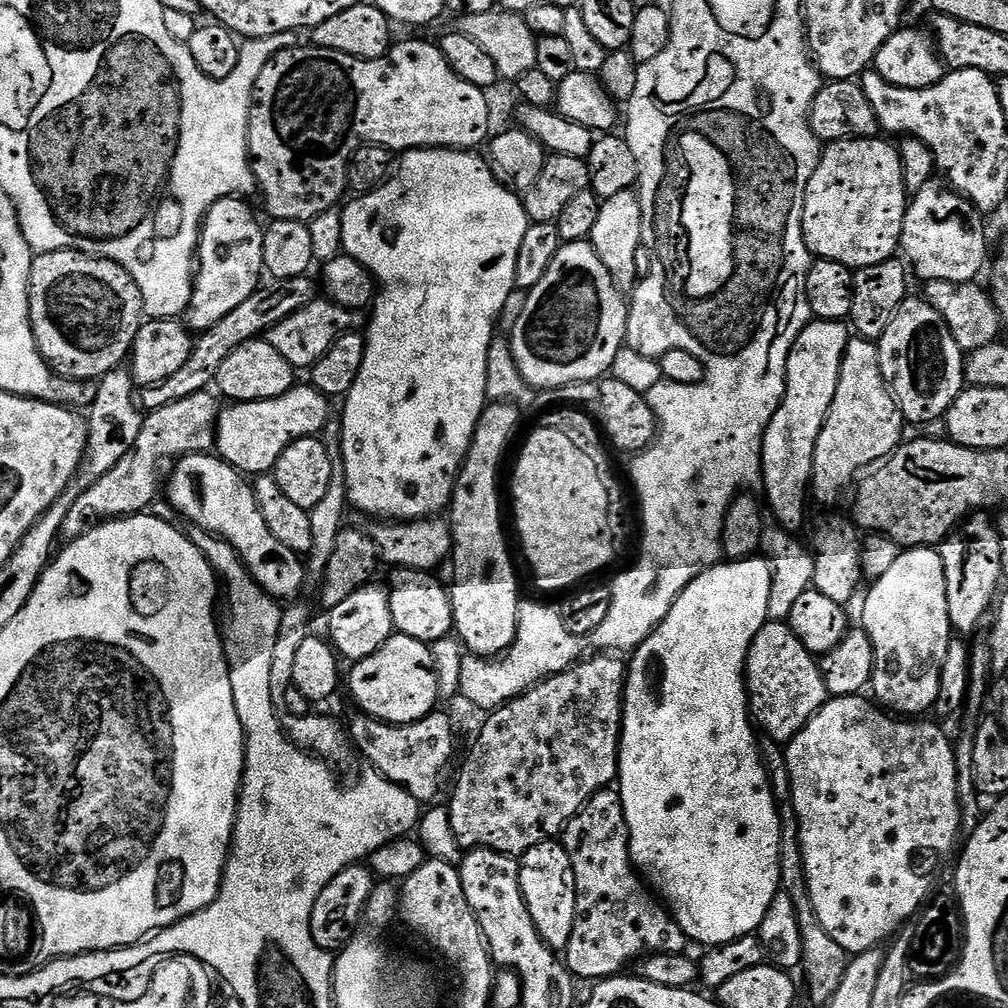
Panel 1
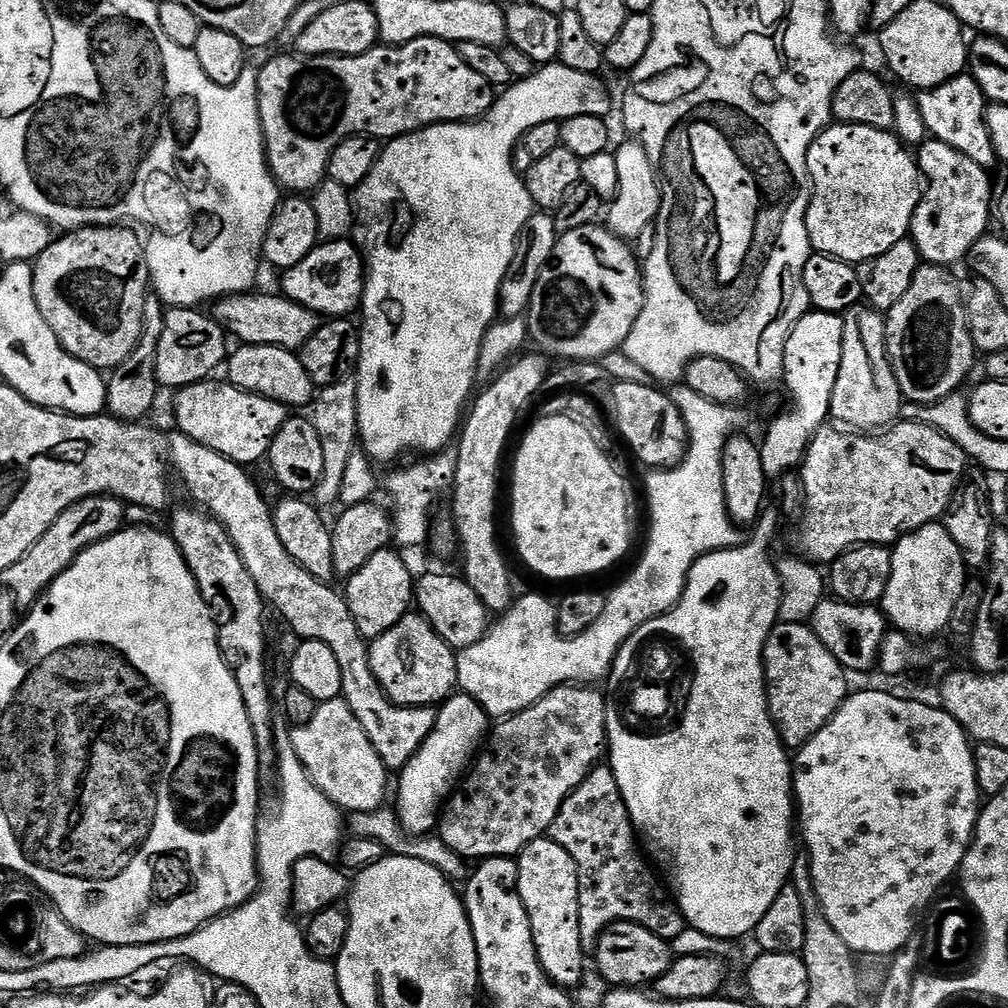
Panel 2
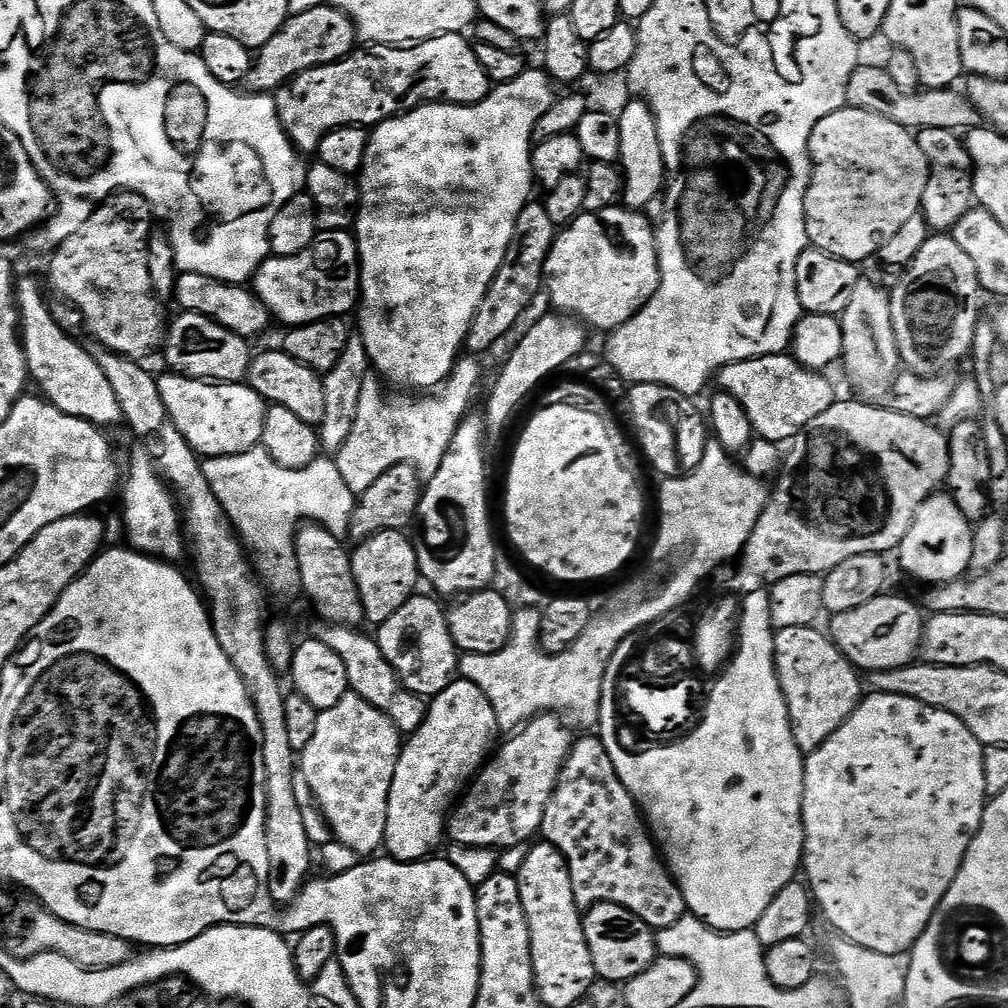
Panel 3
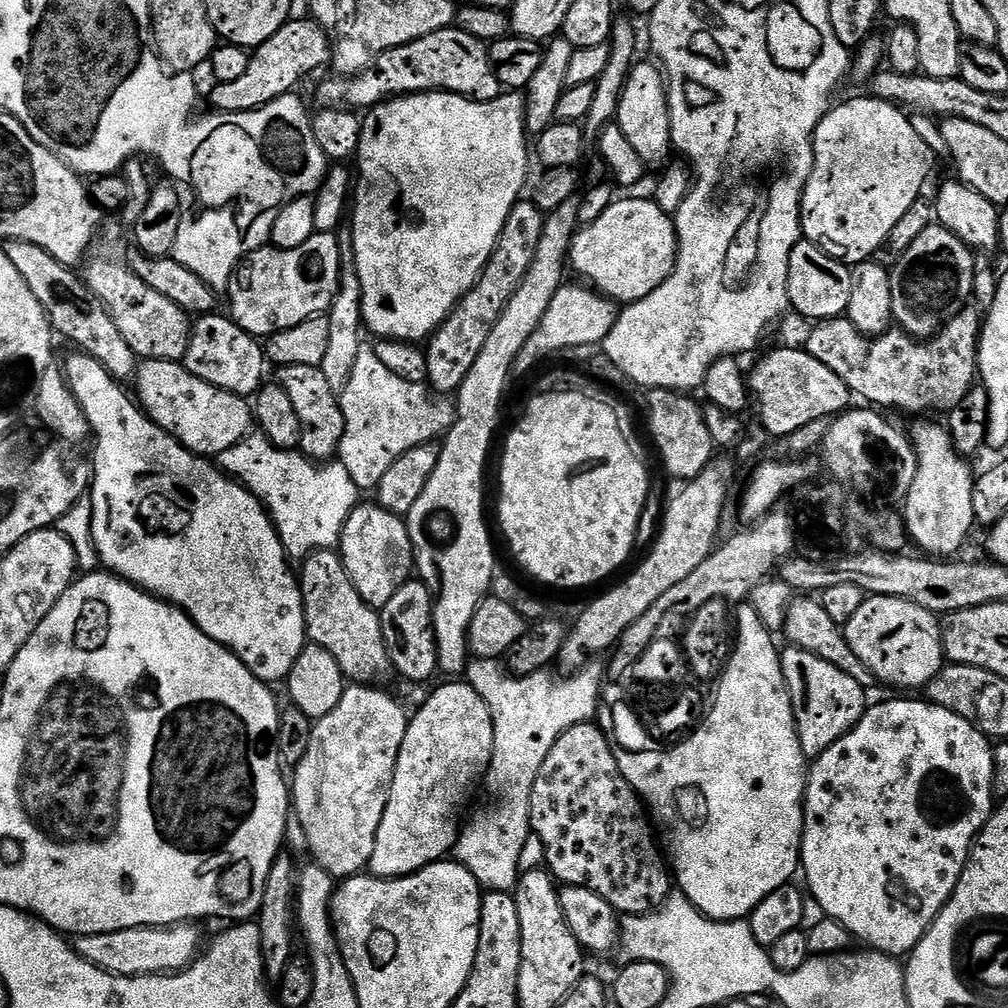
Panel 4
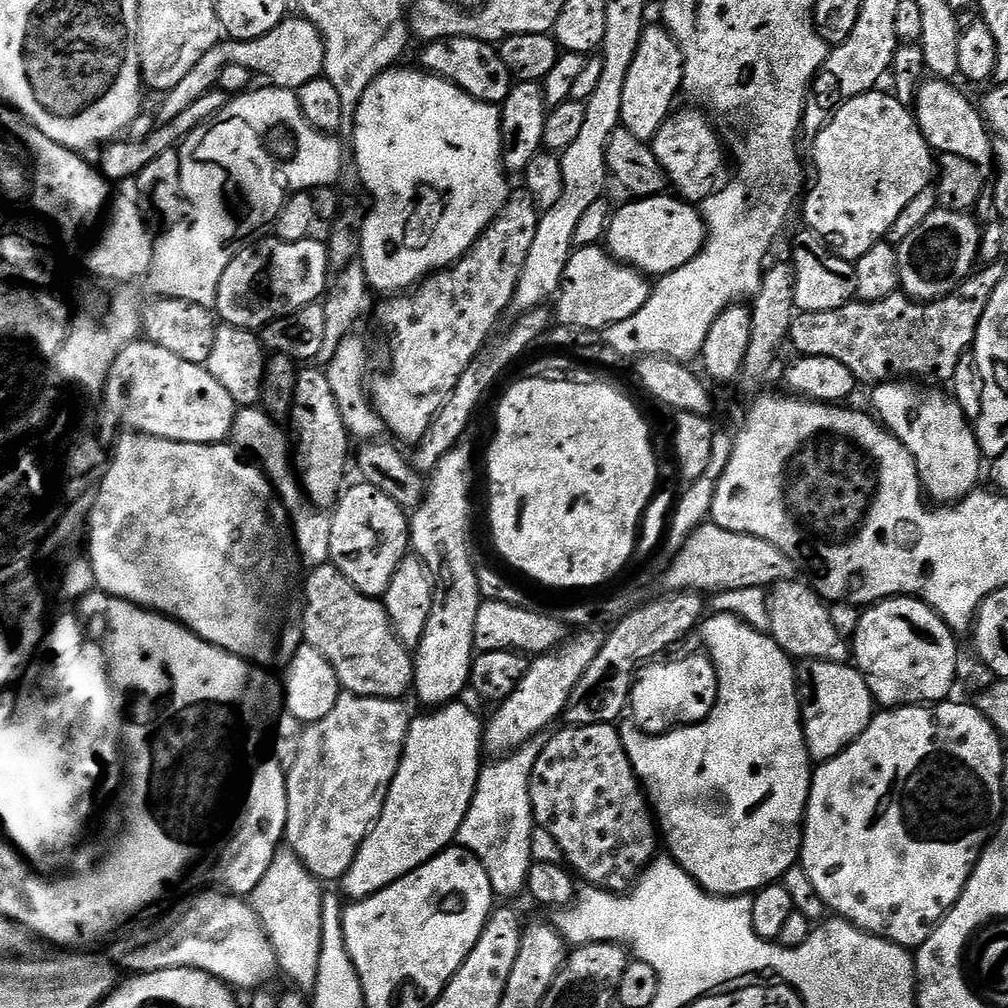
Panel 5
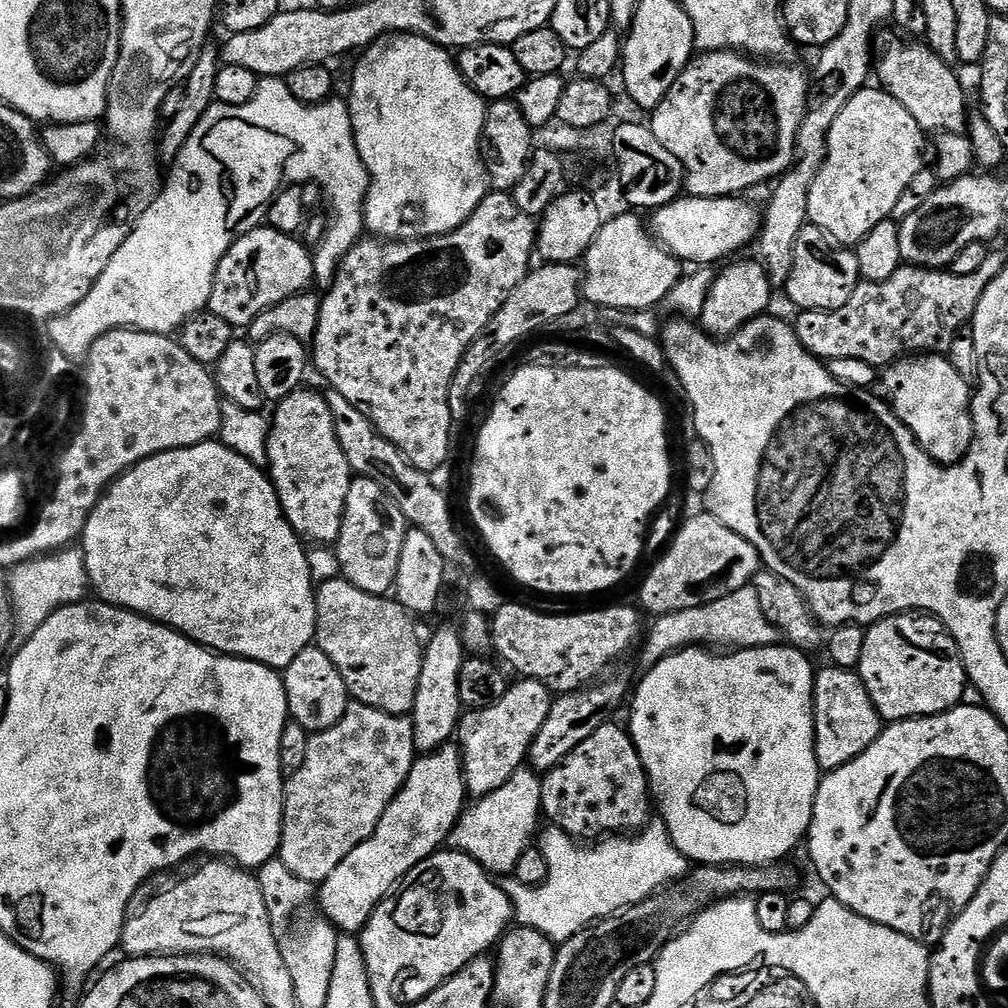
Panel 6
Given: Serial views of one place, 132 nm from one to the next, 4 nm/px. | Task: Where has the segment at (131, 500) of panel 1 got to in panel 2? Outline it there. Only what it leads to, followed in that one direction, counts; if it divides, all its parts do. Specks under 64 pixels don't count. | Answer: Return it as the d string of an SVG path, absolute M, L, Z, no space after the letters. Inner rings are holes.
M107 494L91 496L67 508L50 526L50 530L46 530L46 534L42 534L42 538L38 538L38 542L30 546L27 554L8 568L6 588L16 599L17 605L24 610L31 609L37 598L54 582L54 578L65 572L80 553L86 551L91 544L96 544L107 536L121 531L126 524L124 511L126 511L124 501Z

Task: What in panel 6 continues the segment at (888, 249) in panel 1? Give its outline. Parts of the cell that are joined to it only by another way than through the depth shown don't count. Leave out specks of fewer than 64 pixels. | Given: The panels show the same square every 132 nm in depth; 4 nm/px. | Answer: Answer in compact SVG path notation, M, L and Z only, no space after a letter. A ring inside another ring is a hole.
M865 86L861 88L854 94L854 98L850 98L850 102L846 102L846 106L842 106L842 114L838 114L838 118L834 118L834 126L830 126L828 156L824 160L822 170L818 170L818 178L814 178L814 186L810 186L810 206L808 207L810 223L814 227L822 229L827 236L832 237L841 246L858 245L880 222L891 217L898 198L902 198L906 186L910 186L910 182L914 182L914 174L918 174L926 166L924 139L926 139L924 129L918 126L918 122L914 122L914 114L910 114L910 110L906 110L906 106L902 106L902 102L898 102L890 93L879 87Z

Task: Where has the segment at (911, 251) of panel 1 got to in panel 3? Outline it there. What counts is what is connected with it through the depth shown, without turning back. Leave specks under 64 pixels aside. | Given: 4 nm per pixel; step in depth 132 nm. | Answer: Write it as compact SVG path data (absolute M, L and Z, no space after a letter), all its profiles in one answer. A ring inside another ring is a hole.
M922 130L918 133L918 139L928 163L926 194L922 194L920 212L933 233L944 234L973 207L972 159L967 143L950 130Z

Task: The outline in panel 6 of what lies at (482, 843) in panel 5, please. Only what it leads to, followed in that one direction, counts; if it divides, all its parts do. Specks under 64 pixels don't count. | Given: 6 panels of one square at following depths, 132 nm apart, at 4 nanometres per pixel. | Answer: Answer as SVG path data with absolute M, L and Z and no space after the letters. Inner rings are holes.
M532 774L532 777L524 775L512 776L510 782L506 782L506 786L483 797L479 801L480 808L465 807L460 823L452 829L446 841L449 849L462 850L476 860L487 873L495 874L497 877L504 876L507 872L508 875L515 873L518 858L522 858L522 854L533 843L538 832L536 819L541 819L542 816L541 777L536 774Z

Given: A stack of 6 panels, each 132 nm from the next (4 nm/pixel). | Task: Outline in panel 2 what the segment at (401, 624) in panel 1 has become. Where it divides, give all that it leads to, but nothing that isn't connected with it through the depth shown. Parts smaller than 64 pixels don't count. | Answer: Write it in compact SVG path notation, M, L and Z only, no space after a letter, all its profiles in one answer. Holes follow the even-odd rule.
M428 572L414 584L414 604L419 615L430 622L430 626L445 640L453 650L474 646L490 627L488 607L474 594L468 581L456 576L443 576L440 572ZM457 576L457 577L456 577ZM489 619L489 620L488 620Z

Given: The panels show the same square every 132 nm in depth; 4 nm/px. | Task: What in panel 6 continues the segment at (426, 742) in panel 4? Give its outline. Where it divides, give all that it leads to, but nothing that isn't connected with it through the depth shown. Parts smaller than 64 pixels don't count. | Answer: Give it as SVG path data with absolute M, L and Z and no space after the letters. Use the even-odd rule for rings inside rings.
M449 742L413 760L406 782L390 806L386 806L386 814L382 814L374 834L350 850L350 854L338 862L338 870L319 885L318 904L320 902L322 916L341 933L359 933L373 910L404 876L445 847L465 807L464 761L455 743Z

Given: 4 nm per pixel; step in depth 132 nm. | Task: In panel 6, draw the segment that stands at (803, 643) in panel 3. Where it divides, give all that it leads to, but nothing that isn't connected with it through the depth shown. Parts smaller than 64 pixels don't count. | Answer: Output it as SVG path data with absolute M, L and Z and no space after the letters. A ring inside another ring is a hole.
M827 666L815 673L816 685L812 691L812 716L816 720L816 757L821 773L827 774L846 766L858 754L862 754L878 739L882 731L882 721L866 686L855 671Z

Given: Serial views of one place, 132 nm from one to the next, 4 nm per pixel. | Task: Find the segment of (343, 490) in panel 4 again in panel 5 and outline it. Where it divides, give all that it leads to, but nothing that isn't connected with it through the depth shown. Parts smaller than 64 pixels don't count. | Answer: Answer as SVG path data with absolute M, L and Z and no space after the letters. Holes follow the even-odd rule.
M263 407L240 408L234 418L230 440L241 453L251 457L260 471L267 476L288 514L290 527L294 533L294 543L303 563L309 569L317 568L321 564L329 563L332 555L332 517L327 511L317 508L315 504L306 502L304 489L294 471L289 433L287 431L284 433L276 424L279 423L269 416Z

